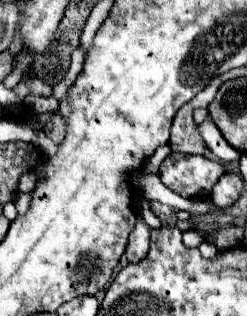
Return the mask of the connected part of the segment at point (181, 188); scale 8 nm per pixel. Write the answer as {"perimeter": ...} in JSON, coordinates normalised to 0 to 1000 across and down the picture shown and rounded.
{"perimeter":[[[692,481],[652,519],[652,576],[741,627],[838,633],[862,582],[911,551],[911,519],[733,481]]]}

